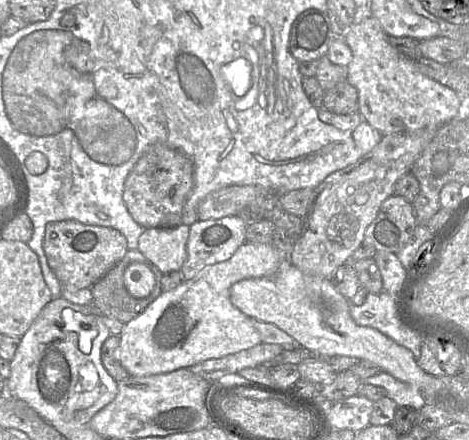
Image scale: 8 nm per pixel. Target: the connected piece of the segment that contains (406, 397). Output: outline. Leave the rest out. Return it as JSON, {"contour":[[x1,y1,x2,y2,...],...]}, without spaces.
{"contour":[[381,371,363,381,364,384,379,386,387,391,387,397,391,398,398,407,411,407,419,411,425,405,425,398,411,385,404,383,392,375]]}

